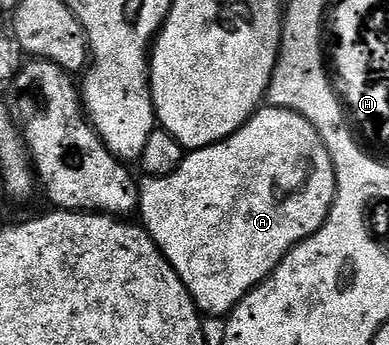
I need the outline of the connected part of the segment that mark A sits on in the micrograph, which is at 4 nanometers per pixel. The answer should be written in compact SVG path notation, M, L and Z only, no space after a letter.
M263 106L247 119L245 126L241 126L241 130L237 130L229 138L204 148L188 151L184 155L181 166L177 166L177 170L173 170L173 174L146 177L139 184L137 216L140 216L138 219L141 221L142 227L146 228L147 233L153 238L153 242L161 250L163 257L171 263L173 270L189 290L189 294L195 300L195 307L199 309L200 313L207 315L208 312L211 316L223 318L239 305L241 298L245 298L245 294L252 292L287 257L293 246L297 246L303 240L308 240L317 230L321 230L335 201L336 186L337 178L333 170L331 155L315 127L293 110Z

